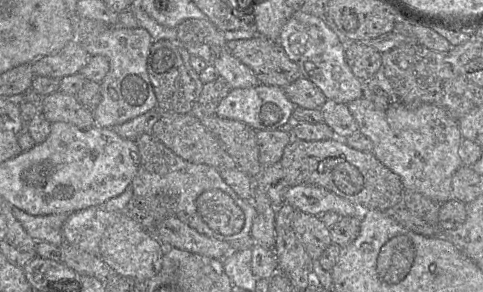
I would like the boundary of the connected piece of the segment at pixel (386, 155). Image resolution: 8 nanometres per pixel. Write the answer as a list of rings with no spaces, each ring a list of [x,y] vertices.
[[[362,96],[349,102],[347,107],[357,123],[358,132],[371,140],[375,157],[399,176],[405,190],[420,193],[439,204],[452,198],[452,177],[462,166],[459,155],[462,135],[457,120],[434,104],[408,108],[402,103],[393,103],[385,111],[379,111],[371,101]]]

